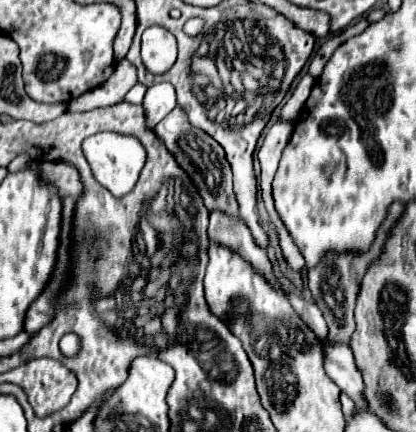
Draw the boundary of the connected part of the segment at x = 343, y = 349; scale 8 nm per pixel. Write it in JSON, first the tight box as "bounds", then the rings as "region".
{"bounds":[326,345,366,411],"region":[[[334,345],[326,349],[326,373],[328,377],[356,403],[358,411],[366,409],[366,399],[362,395],[362,375],[354,363],[354,353],[348,345]]]}

